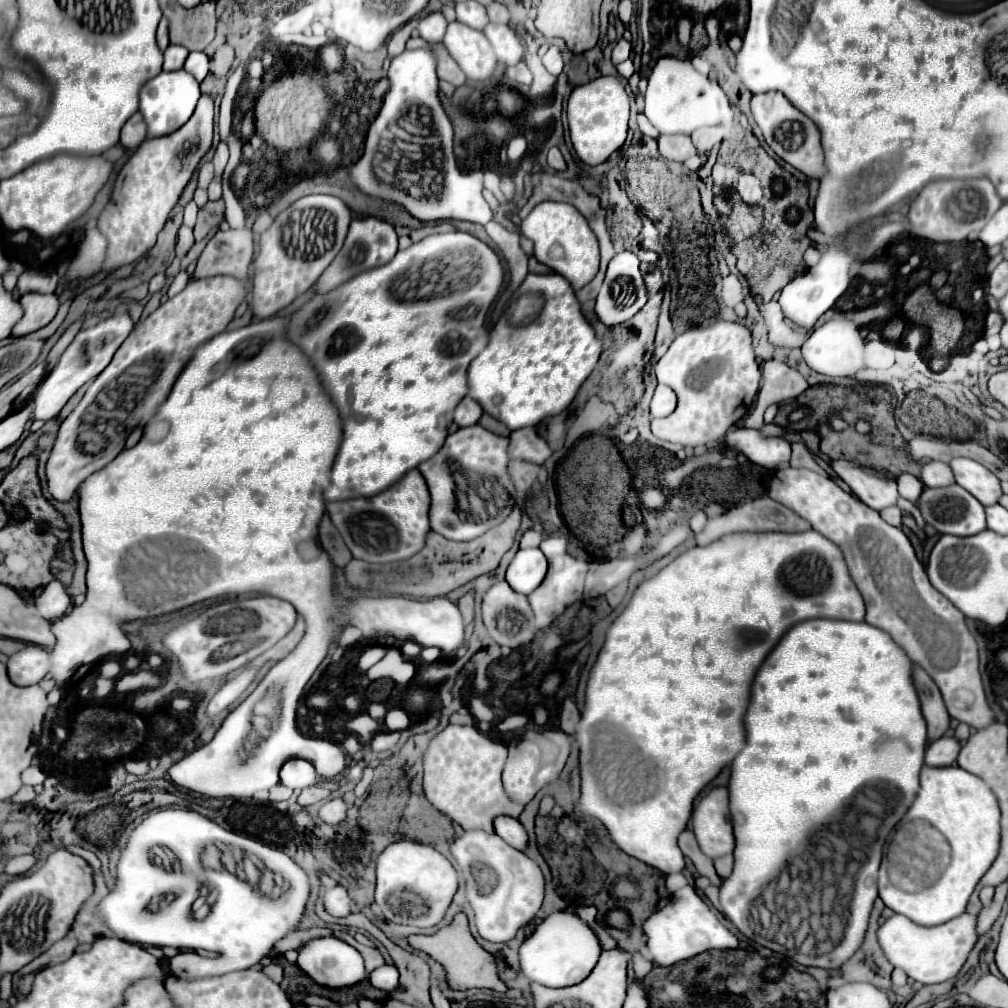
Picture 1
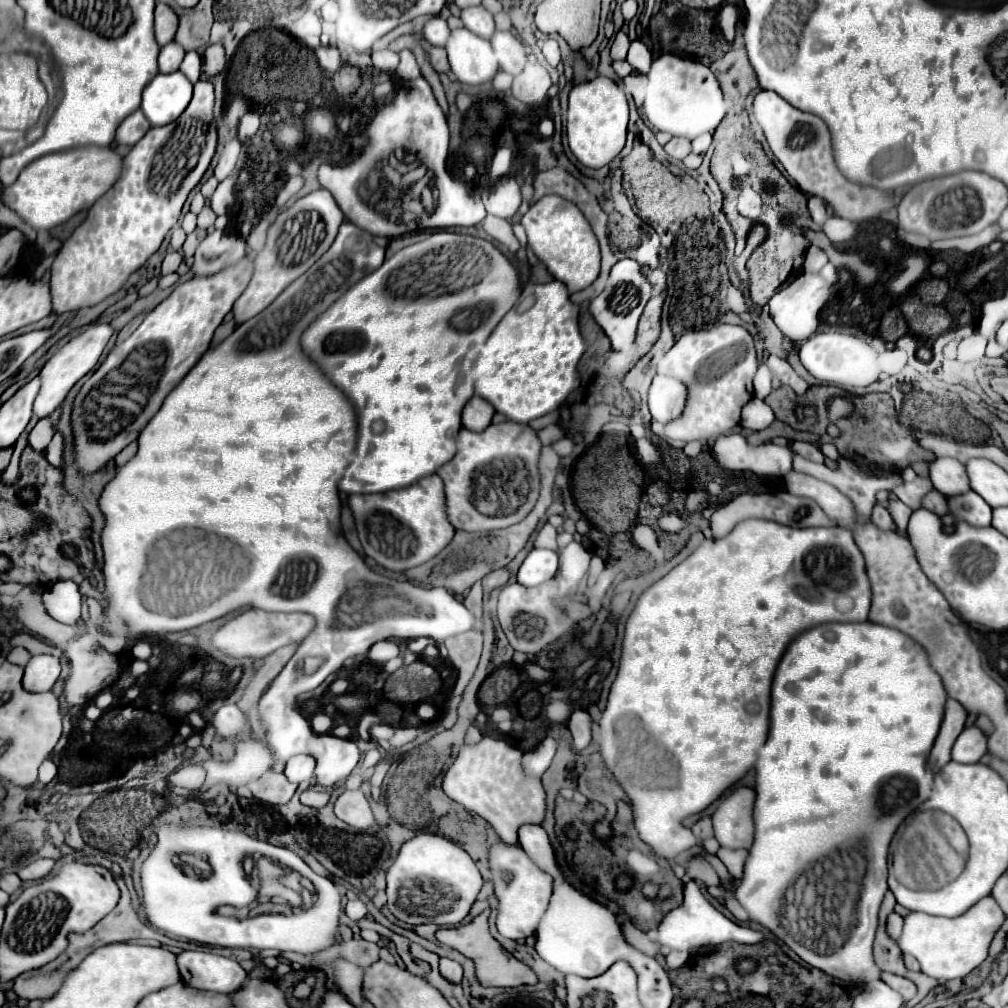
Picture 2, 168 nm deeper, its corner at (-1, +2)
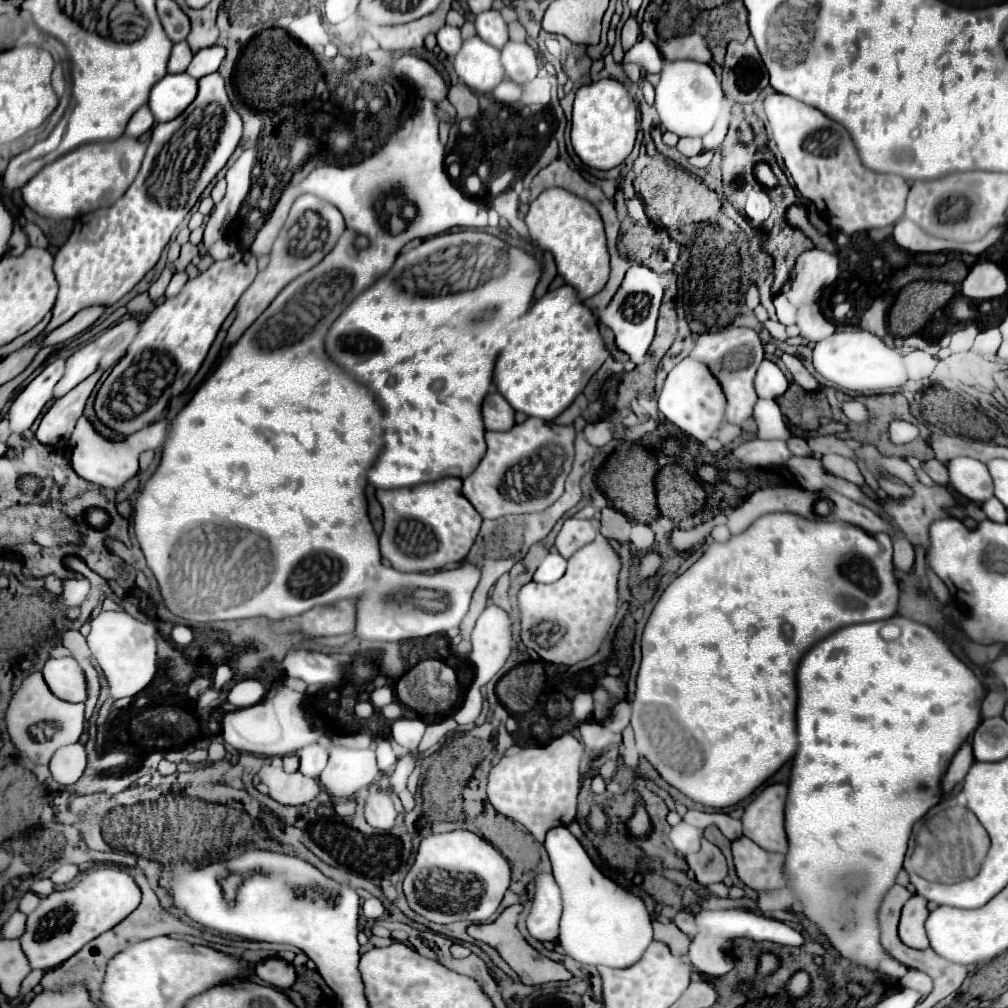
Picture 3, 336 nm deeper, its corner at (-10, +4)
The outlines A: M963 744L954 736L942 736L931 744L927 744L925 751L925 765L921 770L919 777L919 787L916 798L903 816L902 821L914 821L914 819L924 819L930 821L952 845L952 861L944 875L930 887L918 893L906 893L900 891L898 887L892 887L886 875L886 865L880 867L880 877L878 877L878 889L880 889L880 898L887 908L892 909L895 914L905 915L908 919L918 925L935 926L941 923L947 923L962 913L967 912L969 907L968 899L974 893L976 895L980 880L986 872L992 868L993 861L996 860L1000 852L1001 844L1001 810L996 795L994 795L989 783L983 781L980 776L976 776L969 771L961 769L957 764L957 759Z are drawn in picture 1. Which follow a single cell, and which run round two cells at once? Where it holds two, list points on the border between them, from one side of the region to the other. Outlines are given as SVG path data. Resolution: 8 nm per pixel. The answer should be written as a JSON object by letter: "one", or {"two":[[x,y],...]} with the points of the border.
{"A":{"two":[[925,764],[927,763],[932,766],[956,764]]}}

